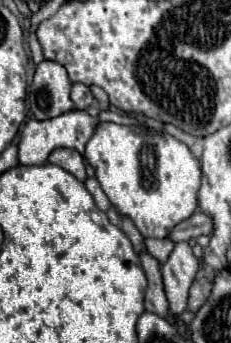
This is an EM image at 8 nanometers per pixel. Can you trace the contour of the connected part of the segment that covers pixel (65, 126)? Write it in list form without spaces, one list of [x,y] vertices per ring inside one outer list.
[[[69,110],[69,112],[63,112],[61,116],[55,116],[53,120],[29,120],[29,122],[23,126],[21,140],[19,140],[19,164],[25,164],[25,166],[45,164],[45,162],[47,162],[47,156],[49,156],[53,150],[57,150],[57,148],[71,148],[71,150],[77,150],[77,152],[83,154],[85,144],[87,144],[87,140],[91,138],[91,134],[95,132],[95,126],[97,126],[99,122],[139,124],[139,122],[133,120],[133,118],[121,116],[121,114],[117,114],[117,112],[107,112],[107,110],[103,110],[103,114],[99,114],[97,118],[89,116],[85,110]]]

